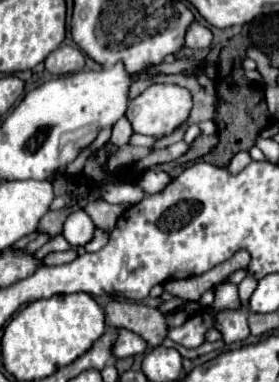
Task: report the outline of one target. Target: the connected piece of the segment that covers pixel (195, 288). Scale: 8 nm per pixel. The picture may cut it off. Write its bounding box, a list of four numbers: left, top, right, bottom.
[165,251,248,301]

